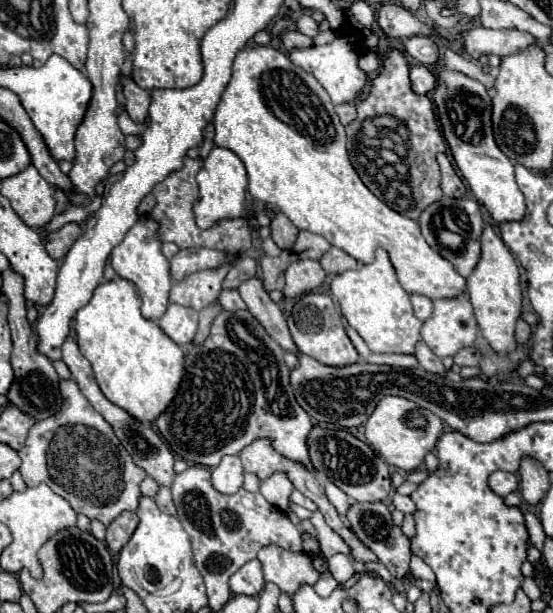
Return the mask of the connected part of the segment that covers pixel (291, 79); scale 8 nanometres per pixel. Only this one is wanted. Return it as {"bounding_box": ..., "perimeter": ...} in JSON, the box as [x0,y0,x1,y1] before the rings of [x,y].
{"bounding_box":[214,45,466,301],"perimeter":[[[270,45],[244,47],[234,59],[232,79],[214,113],[214,127],[214,143],[234,151],[244,161],[250,195],[256,201],[278,207],[298,229],[326,237],[334,247],[346,251],[362,263],[372,263],[374,251],[378,247],[386,249],[396,269],[398,281],[408,293],[418,293],[434,301],[460,297],[460,293],[466,291],[466,279],[456,273],[456,267],[448,259],[440,257],[440,253],[436,253],[426,243],[418,223],[392,211],[362,183],[348,159],[346,131],[328,93],[308,71],[296,67],[288,55]]]}

